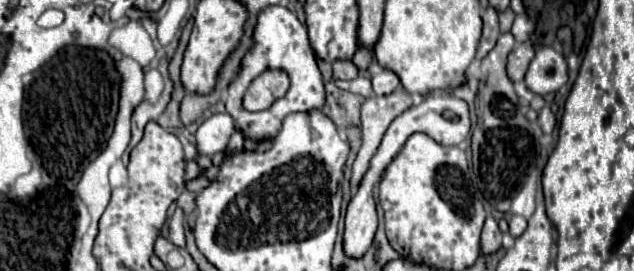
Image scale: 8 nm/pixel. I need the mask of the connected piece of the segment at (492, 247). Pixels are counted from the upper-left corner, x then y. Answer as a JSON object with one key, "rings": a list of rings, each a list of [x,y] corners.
{"rings":[[[492,216],[486,218],[486,224],[484,224],[484,230],[482,230],[482,238],[480,238],[480,252],[482,254],[494,254],[502,244],[502,232],[496,224],[496,220]]]}

